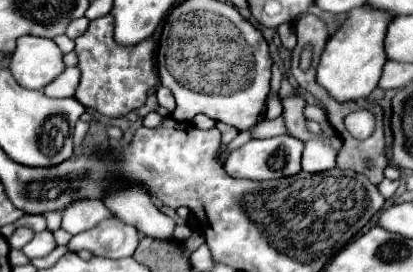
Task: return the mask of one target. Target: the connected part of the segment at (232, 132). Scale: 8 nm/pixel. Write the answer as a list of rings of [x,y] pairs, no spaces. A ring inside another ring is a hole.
[[[217,122],[216,127],[219,129],[221,133],[222,145],[229,144],[239,133],[239,131],[236,128],[226,125],[222,122]]]

